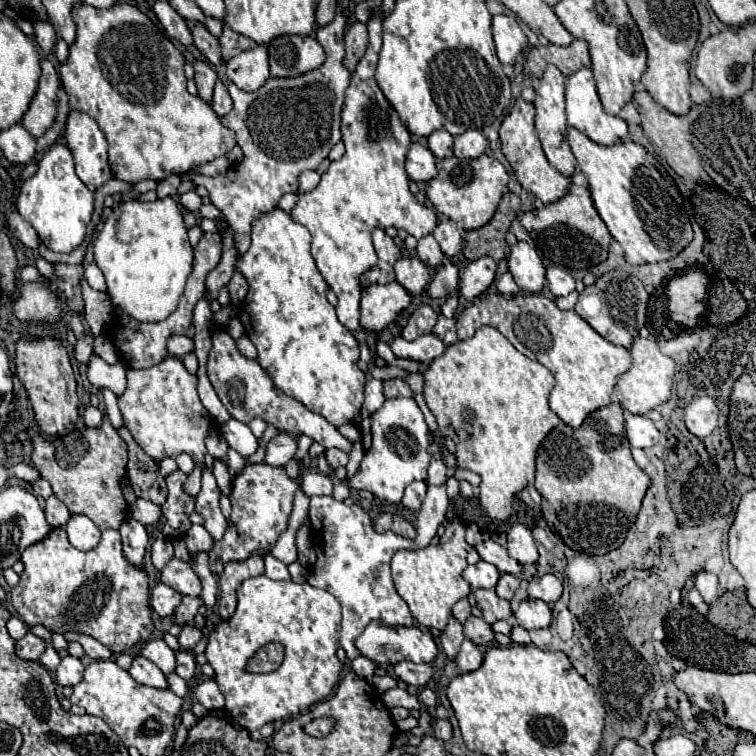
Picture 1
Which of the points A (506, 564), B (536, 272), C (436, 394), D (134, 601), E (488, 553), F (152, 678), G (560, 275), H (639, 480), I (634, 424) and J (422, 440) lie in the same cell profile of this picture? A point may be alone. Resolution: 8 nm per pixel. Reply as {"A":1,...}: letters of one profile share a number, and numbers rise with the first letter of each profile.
{"A":1,"B":2,"C":3,"D":4,"E":1,"F":5,"G":6,"H":7,"I":8,"J":9}

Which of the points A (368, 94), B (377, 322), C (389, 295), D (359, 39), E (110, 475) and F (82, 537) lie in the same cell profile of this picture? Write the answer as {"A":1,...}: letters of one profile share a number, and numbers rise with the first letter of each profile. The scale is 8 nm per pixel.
{"A":1,"B":2,"C":2,"D":3,"E":4,"F":5}

